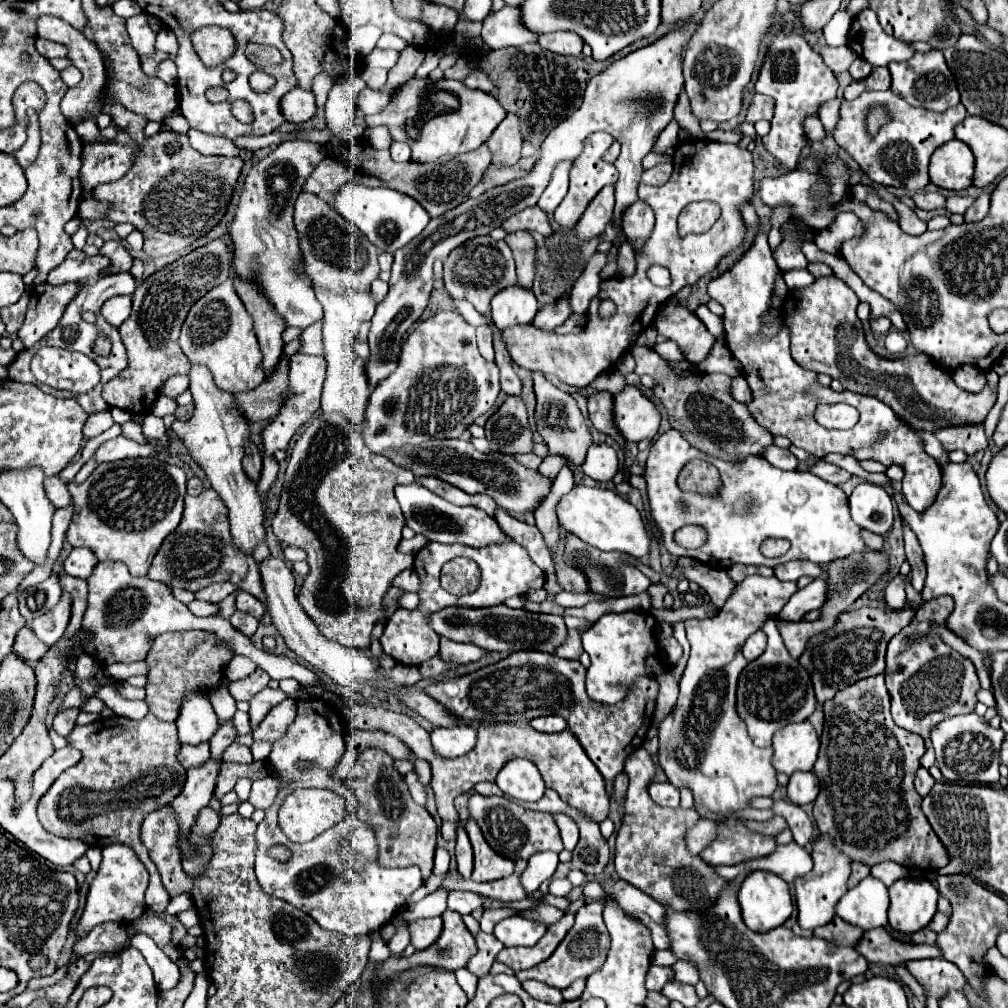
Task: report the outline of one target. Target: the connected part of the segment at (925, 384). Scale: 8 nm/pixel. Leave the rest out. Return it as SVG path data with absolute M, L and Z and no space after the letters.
M836 276L818 278L812 286L804 286L804 290L788 290L782 318L790 330L792 358L806 370L822 372L838 380L844 390L878 398L916 430L936 432L944 426L962 426L968 422L976 422L976 426L984 424L996 402L996 390L970 394L958 388L926 354L900 356L894 360L880 358L868 348L862 322L856 316L858 302L856 294Z

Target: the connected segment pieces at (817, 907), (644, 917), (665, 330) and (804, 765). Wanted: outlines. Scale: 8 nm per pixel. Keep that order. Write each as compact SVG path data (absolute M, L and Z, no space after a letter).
M826 834L816 836L816 840L812 842L812 860L814 860L814 868L808 874L804 874L804 878L796 878L794 882L798 924L802 928L818 928L822 924L828 924L836 914L834 906L848 892L846 882L850 876L852 860L846 854L840 854L840 850L836 850L832 838L828 838Z
M604 880L602 888L606 890L608 896L614 896L618 900L618 906L622 910L628 910L628 914L632 912L634 918L640 918L640 922L644 922L644 926L648 926L648 930L652 932L652 940L654 946L658 950L666 950L670 940L664 928L664 906L658 904L652 896L644 894L642 890L638 890L636 886L624 882L624 880Z
M670 298L660 306L656 314L656 330L658 336L676 342L690 364L702 362L716 342L702 320L676 298Z
M808 720L788 724L774 734L772 764L778 772L784 772L788 776L796 770L812 770L818 748L818 734Z

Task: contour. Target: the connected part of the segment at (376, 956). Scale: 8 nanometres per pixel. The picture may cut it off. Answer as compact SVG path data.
M372 934L372 948L370 948L370 962L384 962L390 958L388 944L380 938L380 934Z

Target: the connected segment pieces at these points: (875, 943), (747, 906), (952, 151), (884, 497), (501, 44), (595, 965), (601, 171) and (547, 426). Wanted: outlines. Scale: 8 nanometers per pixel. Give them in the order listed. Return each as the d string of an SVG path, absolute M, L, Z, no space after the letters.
M884 928L864 932L860 942L854 948L868 962L884 964L884 966L904 964L908 960L922 960L922 958L936 958L936 956L940 956L940 950L936 946L898 942Z
M752 872L738 892L744 924L754 932L768 932L782 926L792 914L788 884L770 872Z
M950 140L940 150L934 150L930 158L930 182L946 190L964 190L972 184L974 154L960 142Z
M862 482L850 494L850 514L860 528L884 536L894 522L894 504L882 486Z
M504 6L498 12L490 12L482 20L482 40L490 48L506 48L506 46L522 46L526 42L536 42L538 36L522 26L518 8Z
M602 900L584 904L576 912L576 922L574 922L572 930L566 934L564 942L556 948L552 958L540 962L540 966L534 966L532 970L516 972L516 978L520 982L524 982L524 980L538 980L538 982L554 986L558 990L568 988L576 978L588 978L594 970L598 970L602 966L602 962L606 958L606 952L608 952L608 944L610 944L608 930L606 930L604 920L602 920L602 910L604 910L604 902Z
M606 132L590 134L584 140L584 150L580 154L580 160L576 158L572 174L570 174L570 190L568 190L566 198L560 202L560 206L554 210L554 220L562 226L562 230L572 230L576 226L580 214L590 204L590 200L600 192L600 188L606 186L606 184L614 184L616 182L616 166L608 164L608 162L602 162L602 156L610 148L612 142L614 142L614 138L610 134L606 134Z
M534 372L534 392L536 392L536 400L538 400L536 414L534 414L536 430L542 436L542 440L546 442L550 454L564 456L570 464L582 466L584 456L586 456L588 448L592 446L592 434L590 434L590 428L588 428L576 400L568 392L560 390L552 382L548 382L542 376L542 372Z

